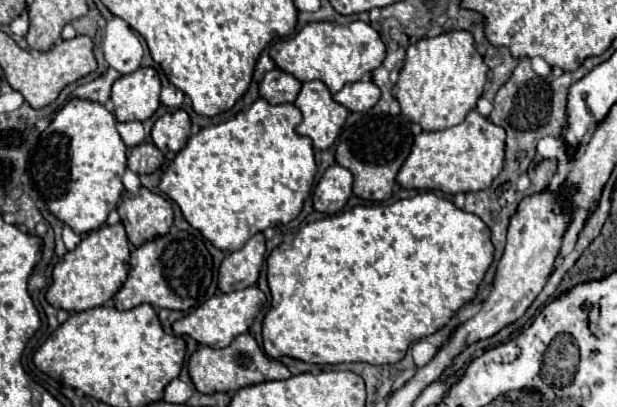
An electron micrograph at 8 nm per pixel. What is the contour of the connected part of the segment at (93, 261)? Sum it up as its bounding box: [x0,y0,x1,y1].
[46,224,128,312]

